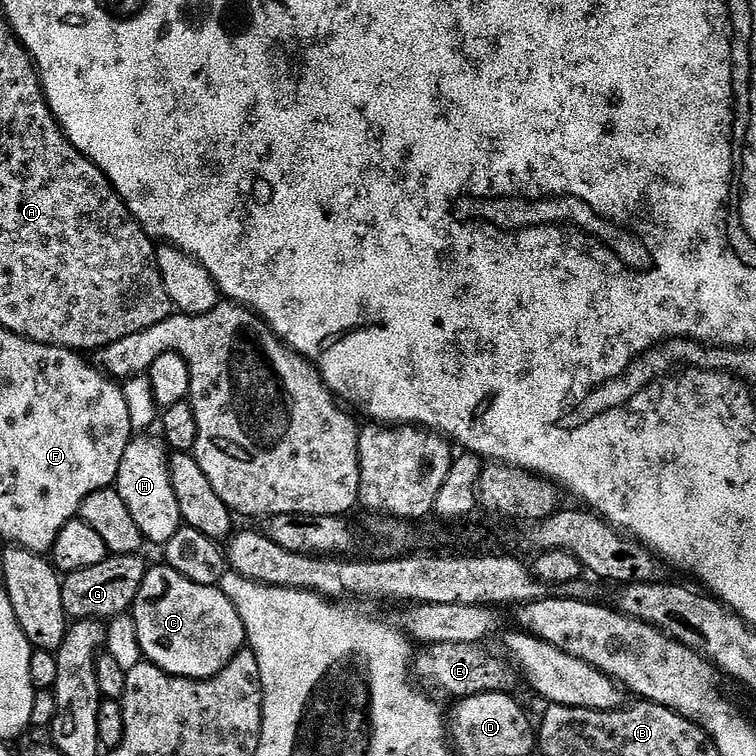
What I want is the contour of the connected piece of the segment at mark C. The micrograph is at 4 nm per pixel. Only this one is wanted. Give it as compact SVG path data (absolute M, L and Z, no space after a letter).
M167 566L149 569L139 598L130 609L130 615L136 619L138 640L144 651L143 659L149 664L158 665L172 676L184 676L187 680L211 680L246 648L244 622L230 598L226 598L219 587L190 582L190 578Z

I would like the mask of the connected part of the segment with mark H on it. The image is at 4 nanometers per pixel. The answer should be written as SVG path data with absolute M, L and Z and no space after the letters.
M140 435L131 440L114 485L126 506L130 506L130 514L134 514L134 522L138 522L138 530L142 530L145 541L157 546L168 544L182 527L178 498L172 485L170 460L167 455L164 457L165 445L160 444Z

